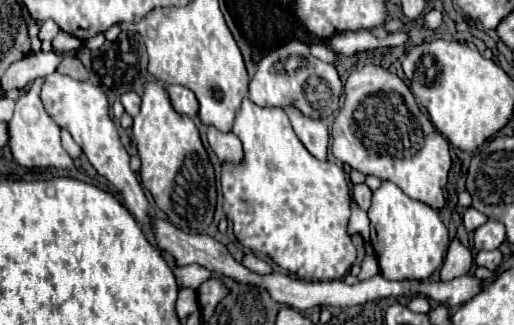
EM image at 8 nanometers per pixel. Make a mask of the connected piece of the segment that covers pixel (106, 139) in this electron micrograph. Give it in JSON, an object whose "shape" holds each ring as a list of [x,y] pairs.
{"shape":[[[54,71],[52,75],[44,77],[40,99],[44,103],[46,113],[54,119],[54,123],[60,129],[70,131],[74,141],[80,143],[84,155],[90,159],[94,169],[102,177],[106,177],[116,189],[120,189],[128,211],[136,217],[136,221],[140,221],[140,225],[146,229],[148,239],[152,241],[154,233],[152,233],[150,205],[148,205],[148,199],[144,195],[142,185],[138,183],[136,175],[130,171],[130,155],[122,147],[118,129],[116,129],[114,121],[110,119],[110,103],[108,103],[108,97],[104,95],[104,91],[100,91],[100,87],[96,87],[88,81],[76,81],[68,75],[62,75],[62,73]]]}

